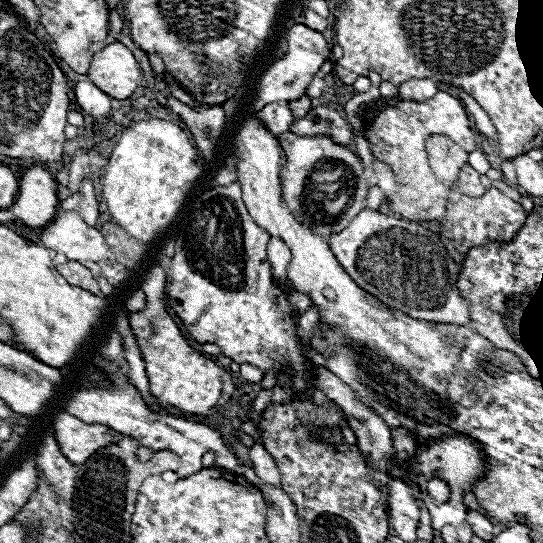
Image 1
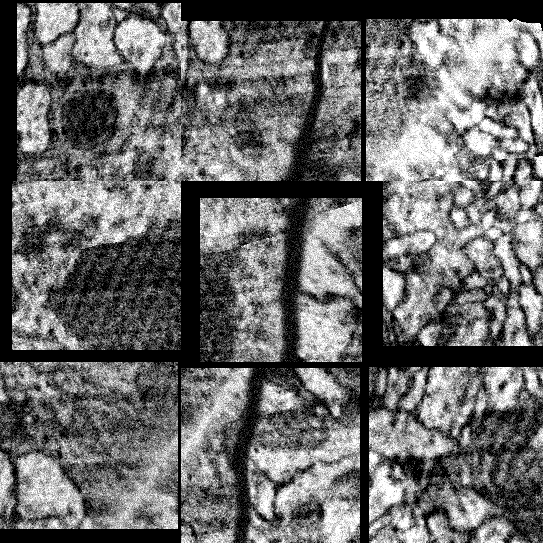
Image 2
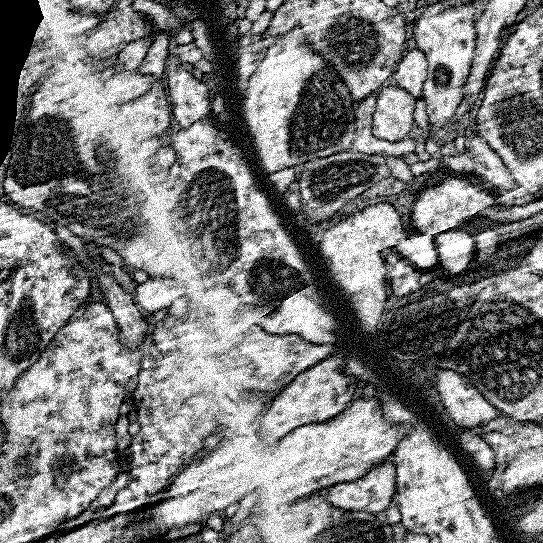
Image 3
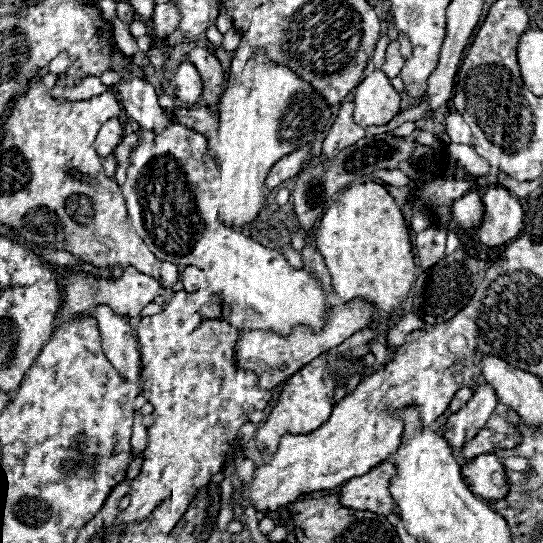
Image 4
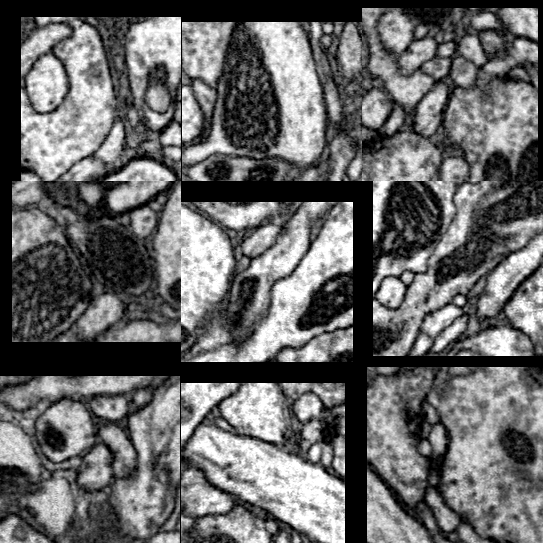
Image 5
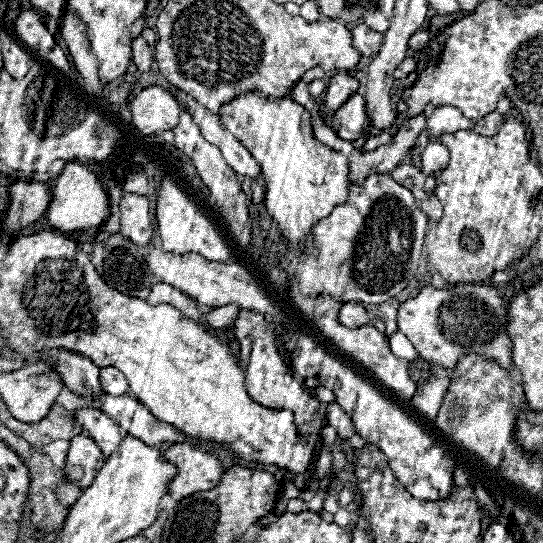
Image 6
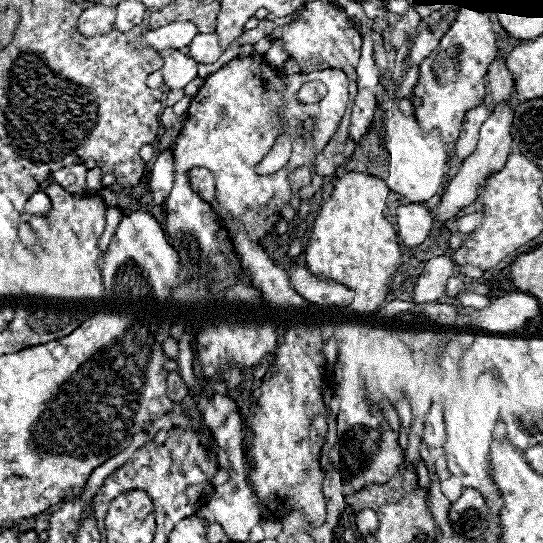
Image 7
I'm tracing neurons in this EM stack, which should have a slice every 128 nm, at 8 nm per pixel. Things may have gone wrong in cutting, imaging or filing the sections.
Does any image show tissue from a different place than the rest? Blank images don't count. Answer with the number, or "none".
2

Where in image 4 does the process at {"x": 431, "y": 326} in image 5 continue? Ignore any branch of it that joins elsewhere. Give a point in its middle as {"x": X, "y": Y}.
{"x": 126, "y": 296}

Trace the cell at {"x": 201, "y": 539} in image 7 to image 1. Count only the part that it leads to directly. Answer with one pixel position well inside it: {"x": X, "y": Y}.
{"x": 283, "y": 526}

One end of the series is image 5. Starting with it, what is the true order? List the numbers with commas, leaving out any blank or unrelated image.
5, 3, 4, 6, 1, 7

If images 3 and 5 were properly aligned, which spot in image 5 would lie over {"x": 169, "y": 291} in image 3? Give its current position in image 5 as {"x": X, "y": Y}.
{"x": 432, "y": 311}

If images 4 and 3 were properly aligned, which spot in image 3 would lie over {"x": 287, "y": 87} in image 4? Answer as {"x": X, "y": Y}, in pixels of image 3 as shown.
{"x": 307, "y": 93}

